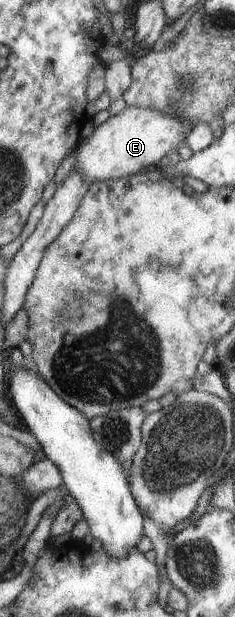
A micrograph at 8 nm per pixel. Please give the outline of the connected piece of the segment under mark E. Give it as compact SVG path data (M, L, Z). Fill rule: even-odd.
M126 105L124 110L110 116L93 130L76 152L74 167L78 172L84 172L91 184L118 180L123 176L159 167L159 162L170 152L188 144L187 137L194 127L192 122L174 118L160 110Z

